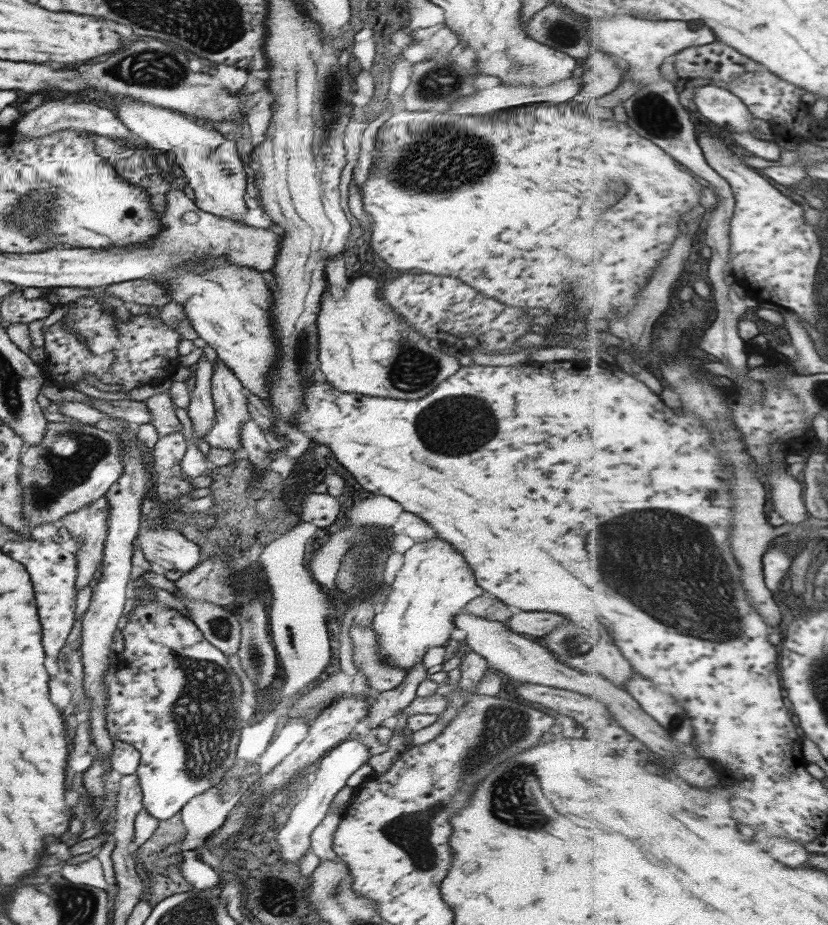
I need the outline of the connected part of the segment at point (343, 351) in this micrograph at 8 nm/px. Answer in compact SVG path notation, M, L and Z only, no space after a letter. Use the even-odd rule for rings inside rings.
M355 276L350 278L343 288L341 300L333 300L329 287L321 294L319 312L315 319L319 370L325 381L341 392L348 392L363 396L383 397L390 399L411 400L429 394L442 380L455 374L460 367L457 359L445 356L443 349L431 350L423 336L419 336L405 320L401 320L387 304L381 304L377 296L377 280L369 276Z

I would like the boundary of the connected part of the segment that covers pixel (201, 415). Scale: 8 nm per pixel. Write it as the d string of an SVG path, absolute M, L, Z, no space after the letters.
M200 355L196 361L193 382L189 386L190 401L184 410L191 424L187 435L193 442L197 437L205 436L214 421L214 406L210 395L211 375L212 365L205 355Z

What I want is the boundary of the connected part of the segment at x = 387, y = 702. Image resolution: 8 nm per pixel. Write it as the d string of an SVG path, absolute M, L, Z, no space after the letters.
M422 662L414 664L414 667L406 670L404 679L391 690L380 692L370 703L368 713L369 718L367 728L373 730L377 725L382 725L390 721L398 710L407 706L411 699L415 697L415 688L421 680L427 677L426 668Z

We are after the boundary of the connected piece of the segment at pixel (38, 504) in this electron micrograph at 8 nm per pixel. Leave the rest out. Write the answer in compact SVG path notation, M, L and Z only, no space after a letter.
M47 423L40 443L27 446L18 459L21 516L26 525L32 529L46 522L57 524L66 514L104 496L123 470L118 438L93 425Z

